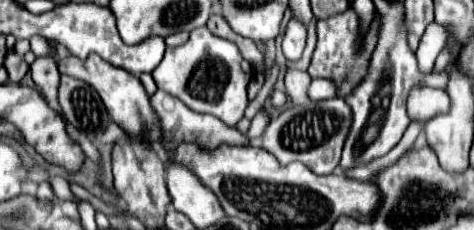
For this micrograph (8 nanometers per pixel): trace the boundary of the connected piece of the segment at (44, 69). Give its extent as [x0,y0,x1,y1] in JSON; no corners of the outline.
[31,56,59,110]

